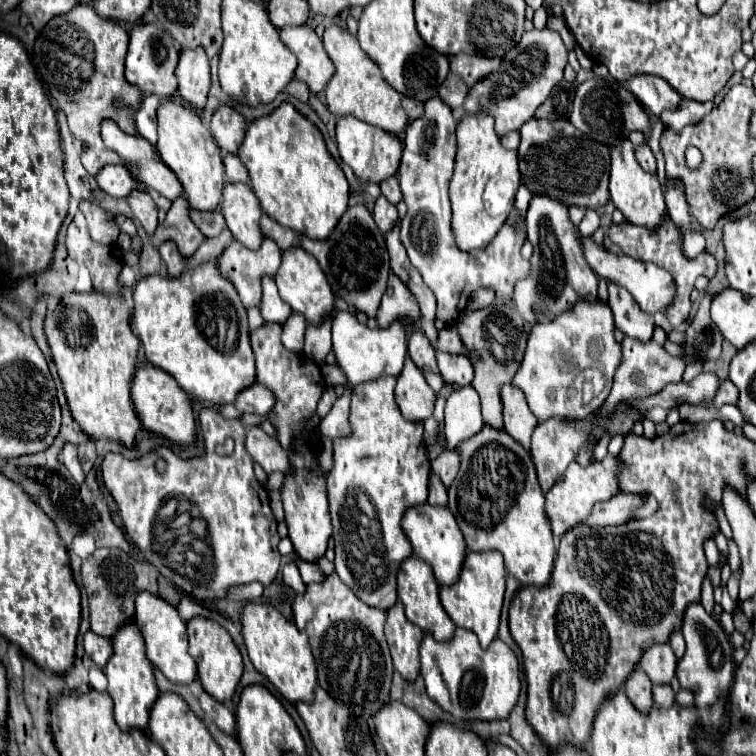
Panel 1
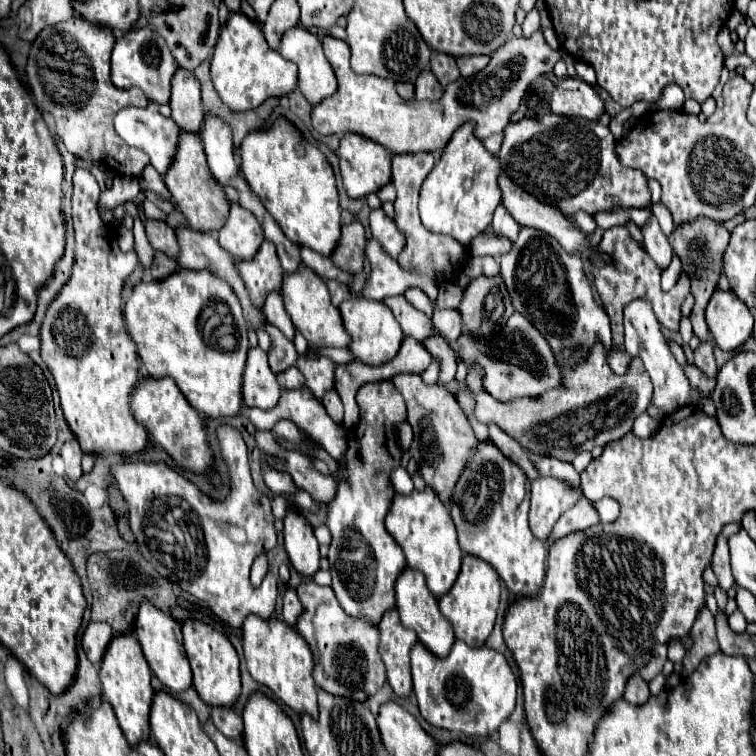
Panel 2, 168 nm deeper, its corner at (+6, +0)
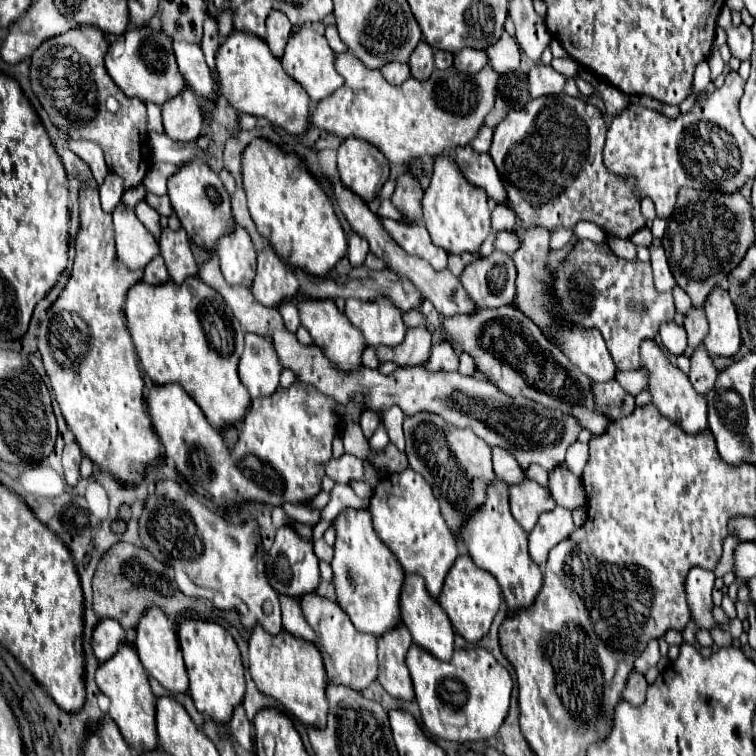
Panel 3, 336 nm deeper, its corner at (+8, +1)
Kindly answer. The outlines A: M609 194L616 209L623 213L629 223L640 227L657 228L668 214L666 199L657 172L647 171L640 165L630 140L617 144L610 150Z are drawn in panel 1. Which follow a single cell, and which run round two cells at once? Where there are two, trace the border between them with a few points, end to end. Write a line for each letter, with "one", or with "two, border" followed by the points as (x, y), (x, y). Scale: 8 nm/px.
A: one

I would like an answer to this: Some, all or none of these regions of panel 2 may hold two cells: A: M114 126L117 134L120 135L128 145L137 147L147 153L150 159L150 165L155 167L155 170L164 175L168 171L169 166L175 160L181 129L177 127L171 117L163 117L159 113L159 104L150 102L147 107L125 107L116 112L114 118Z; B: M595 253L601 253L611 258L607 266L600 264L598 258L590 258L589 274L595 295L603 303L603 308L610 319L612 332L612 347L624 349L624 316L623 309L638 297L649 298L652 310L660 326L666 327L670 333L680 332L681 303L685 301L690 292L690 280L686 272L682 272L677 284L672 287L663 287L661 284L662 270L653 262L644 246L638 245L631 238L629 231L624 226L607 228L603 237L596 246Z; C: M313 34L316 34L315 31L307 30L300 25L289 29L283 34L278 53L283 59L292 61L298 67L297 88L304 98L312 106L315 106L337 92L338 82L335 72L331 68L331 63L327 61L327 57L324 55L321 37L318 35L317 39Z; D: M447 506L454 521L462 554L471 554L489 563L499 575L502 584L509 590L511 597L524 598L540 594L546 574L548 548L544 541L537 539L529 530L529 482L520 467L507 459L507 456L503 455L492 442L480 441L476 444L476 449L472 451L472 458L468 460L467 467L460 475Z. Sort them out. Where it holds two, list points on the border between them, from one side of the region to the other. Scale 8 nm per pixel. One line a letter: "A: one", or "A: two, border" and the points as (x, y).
A: one
B: one
C: one
D: one

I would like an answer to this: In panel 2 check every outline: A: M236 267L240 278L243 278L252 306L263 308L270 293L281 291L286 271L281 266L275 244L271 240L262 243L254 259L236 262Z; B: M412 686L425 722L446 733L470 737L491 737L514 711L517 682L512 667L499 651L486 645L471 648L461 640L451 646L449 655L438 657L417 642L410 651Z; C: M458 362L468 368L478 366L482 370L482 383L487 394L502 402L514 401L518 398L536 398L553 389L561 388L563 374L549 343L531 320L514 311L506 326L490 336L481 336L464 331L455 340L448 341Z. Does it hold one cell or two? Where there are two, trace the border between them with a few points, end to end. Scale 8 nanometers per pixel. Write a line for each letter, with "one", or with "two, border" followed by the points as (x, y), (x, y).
A: one
B: one
C: one

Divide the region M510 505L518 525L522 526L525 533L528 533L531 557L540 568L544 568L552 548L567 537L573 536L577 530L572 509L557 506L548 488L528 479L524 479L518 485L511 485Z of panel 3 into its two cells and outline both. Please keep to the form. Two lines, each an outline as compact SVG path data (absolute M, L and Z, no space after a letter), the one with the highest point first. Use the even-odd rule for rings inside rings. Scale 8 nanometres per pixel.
M524 479L518 485L511 485L511 512L525 533L531 533L544 512L556 508L549 489L533 480Z
M556 506L544 512L538 519L533 531L528 533L529 553L535 563L544 568L549 552L577 530L571 508Z

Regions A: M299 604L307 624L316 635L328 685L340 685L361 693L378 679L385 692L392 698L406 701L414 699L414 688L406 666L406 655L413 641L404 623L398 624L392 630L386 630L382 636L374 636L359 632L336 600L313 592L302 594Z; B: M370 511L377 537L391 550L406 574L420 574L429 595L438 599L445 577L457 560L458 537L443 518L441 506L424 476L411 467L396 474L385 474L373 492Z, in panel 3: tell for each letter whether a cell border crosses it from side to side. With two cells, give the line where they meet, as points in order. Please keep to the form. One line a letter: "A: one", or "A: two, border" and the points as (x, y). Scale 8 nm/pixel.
A: two, border (378, 636), (377, 657), (378, 678)
B: one

